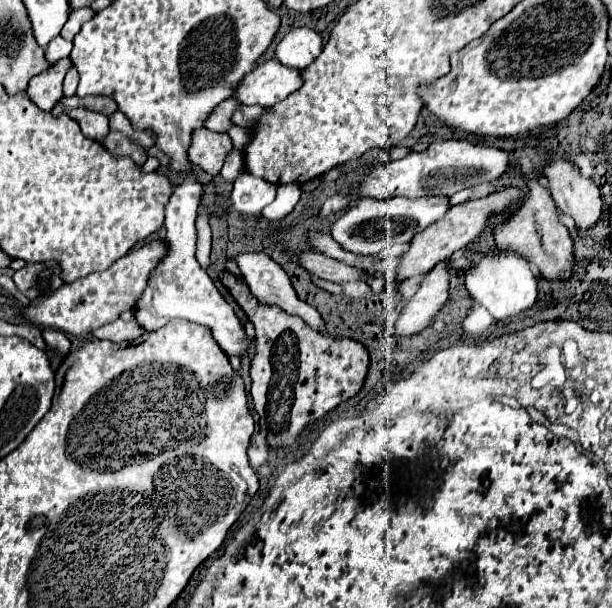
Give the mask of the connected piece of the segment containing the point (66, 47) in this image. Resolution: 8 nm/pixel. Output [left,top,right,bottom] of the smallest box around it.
[47,35,71,61]

